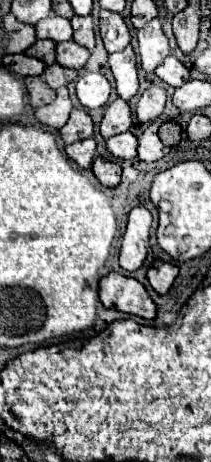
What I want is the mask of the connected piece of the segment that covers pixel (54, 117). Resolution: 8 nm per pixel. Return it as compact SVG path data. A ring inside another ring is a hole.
M67 87L57 89L57 97L53 103L35 109L37 121L47 129L61 129L71 113L71 99L67 95Z

